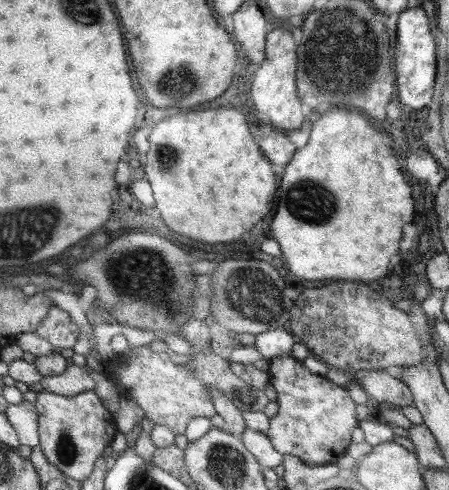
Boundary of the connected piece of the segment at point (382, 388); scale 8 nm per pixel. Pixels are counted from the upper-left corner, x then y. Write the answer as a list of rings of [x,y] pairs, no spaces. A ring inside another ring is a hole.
[[[371,372],[371,376],[361,379],[362,388],[383,406],[406,407],[413,404],[411,391],[400,380],[392,378],[388,373]]]

